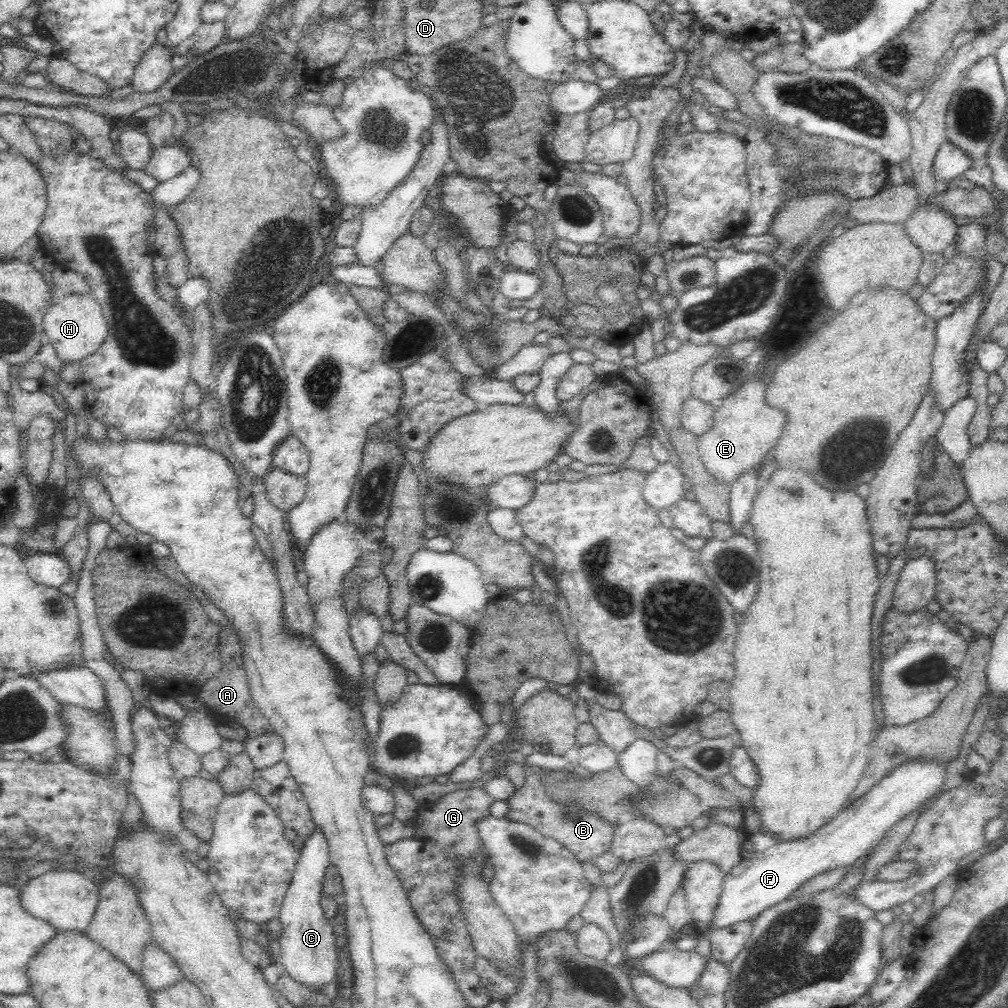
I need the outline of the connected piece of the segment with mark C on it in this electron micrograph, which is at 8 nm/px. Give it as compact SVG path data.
M314 827L299 850L290 886L285 892L278 916L283 924L283 933L279 938L279 963L294 982L312 988L311 993L319 996L325 994L322 992L324 986L335 982L340 966L333 925L324 915L321 905L322 882L326 876L326 868L330 865L326 835L320 827Z

